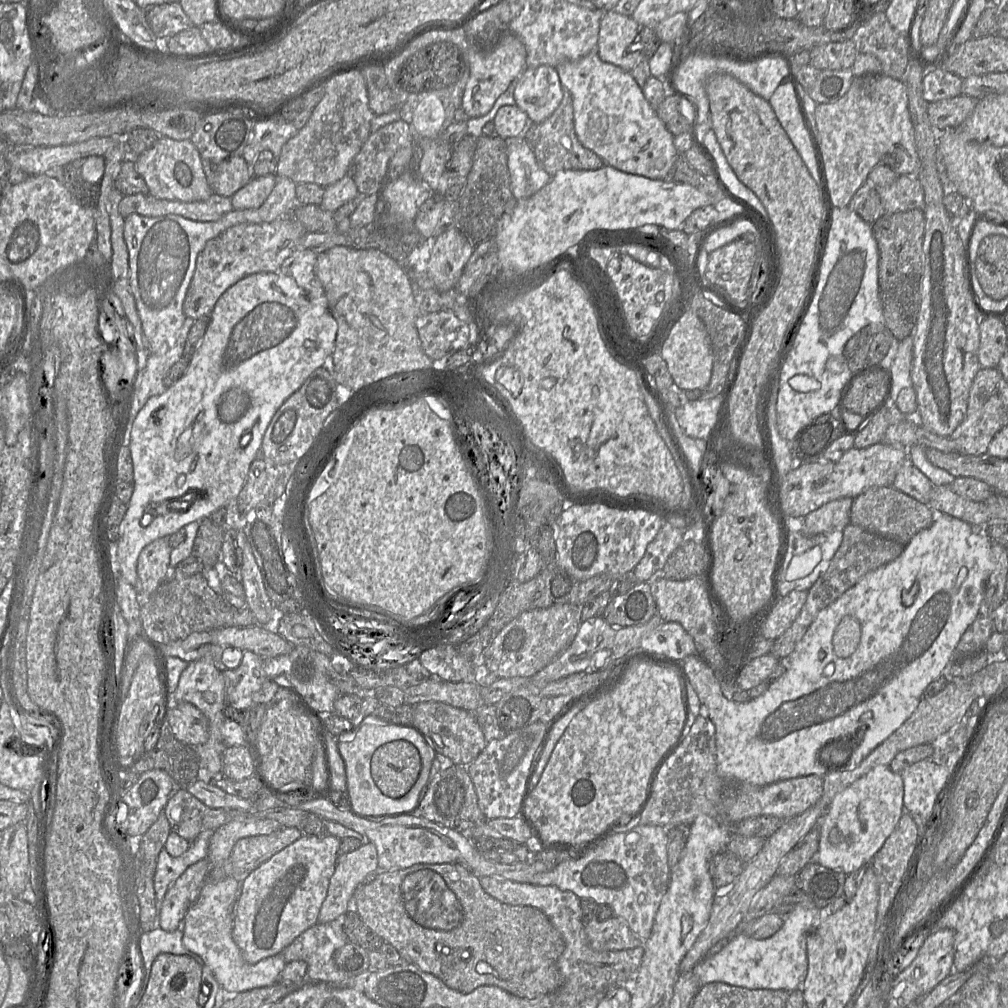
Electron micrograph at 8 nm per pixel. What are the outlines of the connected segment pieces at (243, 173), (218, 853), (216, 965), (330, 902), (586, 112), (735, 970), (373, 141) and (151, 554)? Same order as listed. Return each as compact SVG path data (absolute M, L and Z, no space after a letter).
M242 156L232 157L212 167L214 183L212 192L219 196L231 197L253 178L252 166Z
M236 819L217 828L209 840L208 860L210 873L228 859L236 842L244 837L269 835L282 828L272 819Z
M233 877L207 880L184 917L183 945L211 968L224 994L238 994L272 986L279 982L280 974L287 964L282 953L264 958L255 964L243 960L233 939L235 902L240 896L240 890L241 882Z
M367 842L356 850L340 856L322 903L318 922L328 923L352 908L357 888L365 879L379 871L375 845Z
M597 46L596 51L591 51L586 56L575 61L562 62L555 68L559 74L560 81L564 90L568 90L571 94L573 100L575 133L578 140L585 148L597 154L604 161L605 165L610 165L620 171L643 176L653 180L664 180L670 177L671 170L676 160L680 156L674 145L674 136L670 133L665 124L658 117L655 108L653 108L647 101L643 94L642 88L637 84L637 82L631 76L630 72L624 71L620 67L602 61L597 54Z
M795 906L784 917L781 928L767 939L757 940L739 933L718 953L704 958L694 967L693 971L700 987L712 982L721 982L750 990L801 990L808 972L805 934L819 925L819 912L815 908Z
M400 119L370 133L347 172L360 195L371 195L380 190L392 157L404 142L411 139L410 132L411 126Z
M162 537L151 542L141 551L137 561L138 583L133 586L137 591L137 601L140 608L168 579L171 552L172 548L169 545L168 537Z

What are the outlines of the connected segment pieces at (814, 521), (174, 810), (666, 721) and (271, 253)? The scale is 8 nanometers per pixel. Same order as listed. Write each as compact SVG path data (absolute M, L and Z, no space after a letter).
M849 497L830 501L802 519L802 531L807 536L842 531L851 523L853 499Z
M177 788L163 811L171 830L189 842L202 831L202 820L208 807L185 788Z
M646 659L631 661L620 671L616 680L609 687L584 697L555 724L536 768L542 775L533 790L528 791L523 802L523 811L539 829L543 838L548 841L580 843L611 835L614 831L625 827L635 817L656 766L668 752L683 740L682 733L687 715L685 685L677 670L656 665Z
M293 216L259 224L232 226L207 241L196 259L183 310L194 320L209 317L220 296L242 278L260 272L279 272L282 263L296 251L297 241L307 233Z

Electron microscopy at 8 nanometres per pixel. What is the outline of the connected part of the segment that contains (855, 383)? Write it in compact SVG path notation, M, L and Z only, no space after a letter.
M881 365L867 367L852 377L844 391L841 407L863 417L871 417L882 404L889 387L891 380L885 368Z

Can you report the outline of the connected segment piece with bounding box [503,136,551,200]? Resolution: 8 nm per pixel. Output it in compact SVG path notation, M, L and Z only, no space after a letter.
M523 136L503 140L506 141L513 197L525 200L543 188L551 176L539 166L533 150Z

